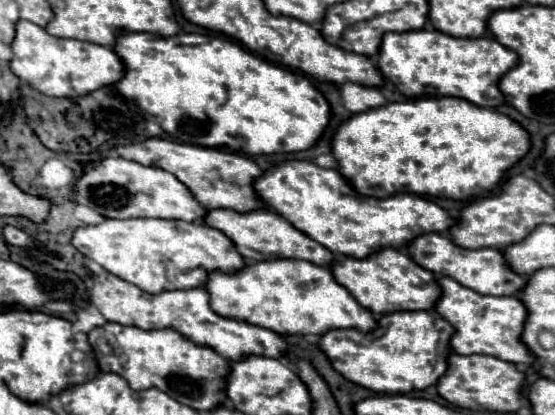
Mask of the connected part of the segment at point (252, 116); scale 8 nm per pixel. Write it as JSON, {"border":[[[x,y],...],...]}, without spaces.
{"border":[[[124,31],[118,35],[114,51],[124,63],[124,77],[116,83],[120,95],[126,101],[134,101],[146,113],[160,117],[164,131],[182,143],[228,147],[244,155],[296,153],[312,149],[328,127],[330,103],[304,73],[274,65],[234,41],[198,33],[162,37]]]}

